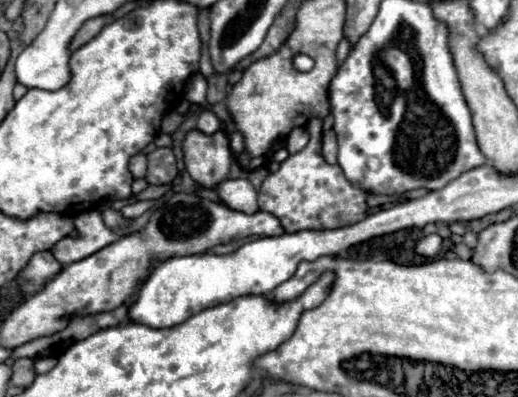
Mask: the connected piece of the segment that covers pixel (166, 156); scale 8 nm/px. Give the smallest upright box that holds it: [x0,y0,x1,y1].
[147,148,177,184]

